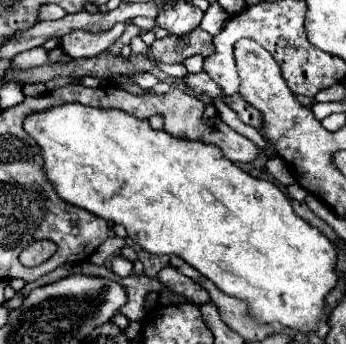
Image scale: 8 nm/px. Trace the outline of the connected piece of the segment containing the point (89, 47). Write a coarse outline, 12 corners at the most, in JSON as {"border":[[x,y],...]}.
{"border":[[125,24],[105,32],[69,32],[61,48],[71,58],[93,58],[111,48]]}

